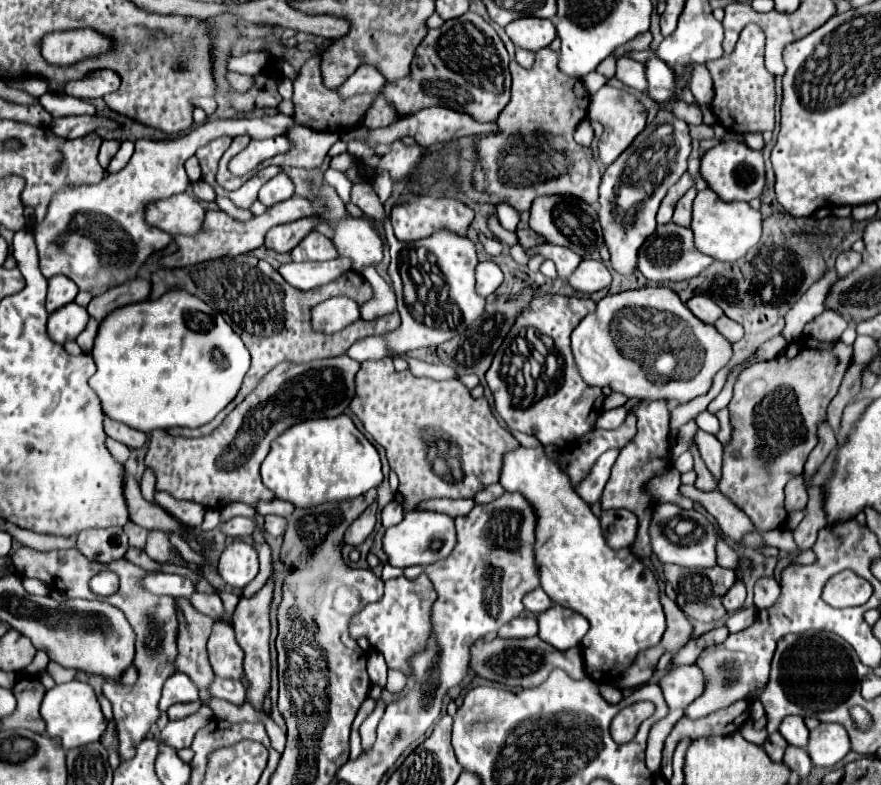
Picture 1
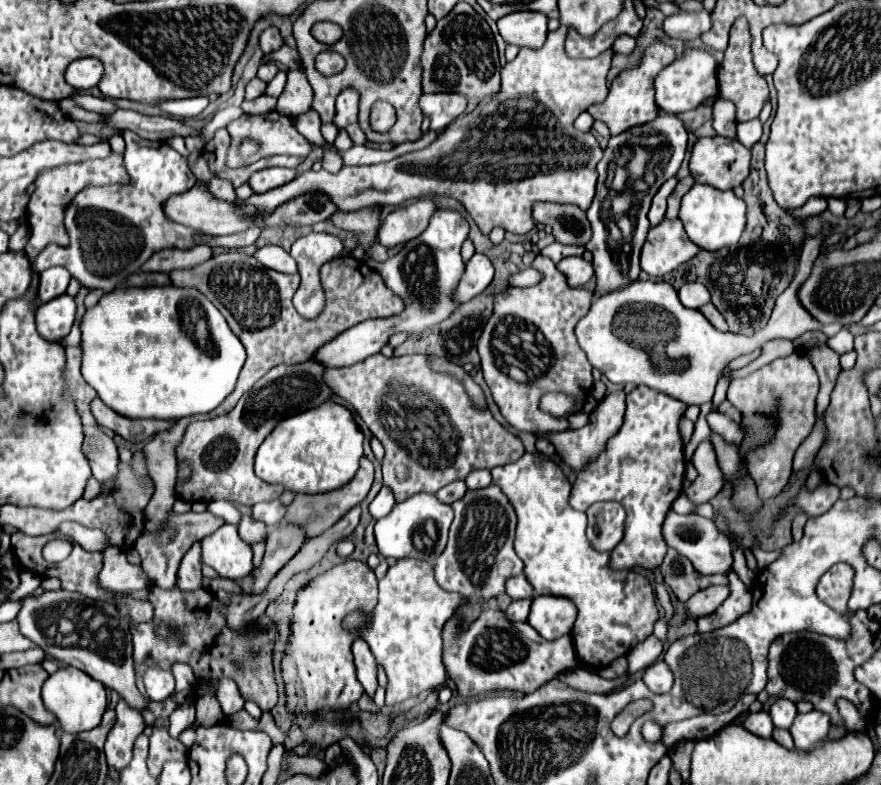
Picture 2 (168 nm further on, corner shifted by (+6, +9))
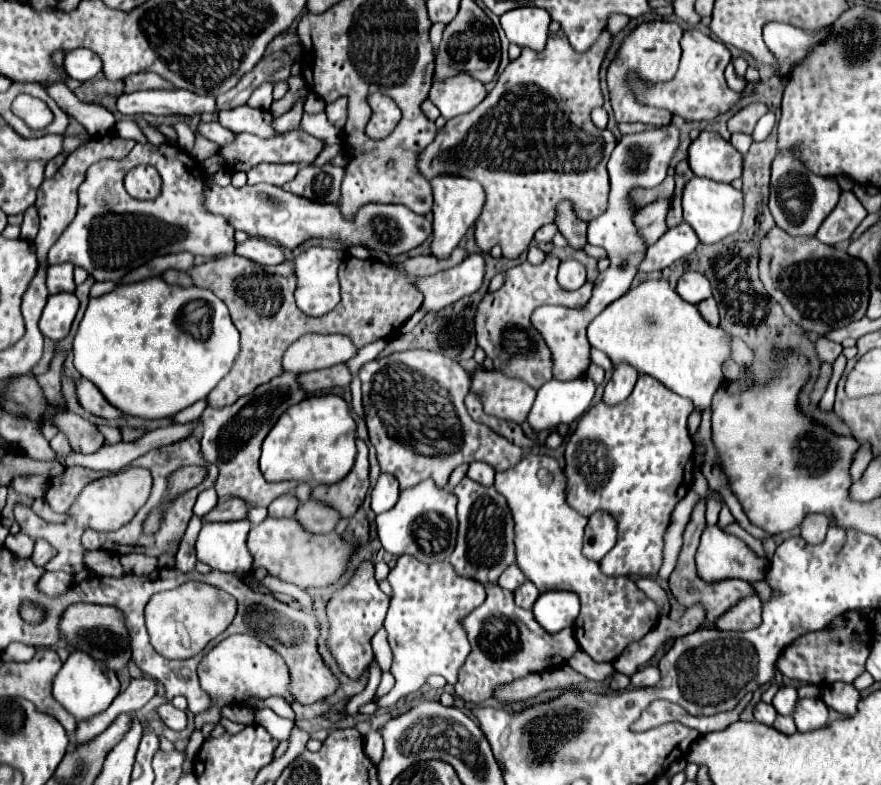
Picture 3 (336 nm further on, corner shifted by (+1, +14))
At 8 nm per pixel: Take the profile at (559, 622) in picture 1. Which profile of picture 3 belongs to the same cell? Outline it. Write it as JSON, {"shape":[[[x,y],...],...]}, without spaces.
{"shape":[[[563,590],[543,592],[533,606],[533,614],[547,632],[561,632],[561,628],[573,626],[579,616],[577,594]]]}

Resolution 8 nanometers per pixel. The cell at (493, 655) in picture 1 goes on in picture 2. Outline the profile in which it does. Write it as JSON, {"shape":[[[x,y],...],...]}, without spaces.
{"shape":[[[484,609],[476,621],[472,621],[472,625],[468,625],[464,631],[460,631],[462,625],[462,615],[452,617],[444,629],[442,629],[442,641],[444,641],[444,649],[442,649],[442,661],[446,667],[446,675],[454,681],[458,695],[470,699],[488,691],[520,691],[520,693],[532,693],[536,691],[540,685],[552,681],[556,675],[578,667],[578,657],[574,651],[574,645],[570,635],[546,641],[544,637],[540,637],[530,625],[526,623],[512,623],[504,617],[504,611],[492,611],[492,609]]]}

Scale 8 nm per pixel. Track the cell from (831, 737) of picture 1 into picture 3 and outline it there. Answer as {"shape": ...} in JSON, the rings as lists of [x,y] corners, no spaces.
{"shape":[[[803,698],[797,702],[797,710],[793,714],[795,726],[799,732],[811,732],[827,726],[829,708],[821,698]]]}

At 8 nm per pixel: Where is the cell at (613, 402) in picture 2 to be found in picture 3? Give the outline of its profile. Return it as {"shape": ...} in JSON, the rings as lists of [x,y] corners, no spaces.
{"shape":[[[629,366],[615,368],[611,380],[609,380],[607,386],[605,386],[603,402],[605,402],[607,406],[617,406],[617,404],[625,402],[625,400],[629,398],[629,394],[633,392],[637,378],[639,378],[637,370],[629,368]]]}

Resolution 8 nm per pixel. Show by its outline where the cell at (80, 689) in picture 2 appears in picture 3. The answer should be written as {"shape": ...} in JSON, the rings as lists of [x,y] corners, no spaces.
{"shape":[[[71,652],[67,662],[63,664],[63,668],[57,672],[57,676],[53,680],[53,696],[55,696],[55,700],[69,714],[73,714],[77,722],[89,720],[89,718],[97,716],[99,712],[105,712],[109,708],[109,704],[115,700],[117,694],[119,694],[117,676],[103,674],[101,664],[97,666],[97,662],[93,658],[89,658],[89,656],[85,656],[83,652]]]}

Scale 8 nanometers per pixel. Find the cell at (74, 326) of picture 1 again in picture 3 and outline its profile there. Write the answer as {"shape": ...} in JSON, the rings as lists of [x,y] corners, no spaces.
{"shape":[[[71,292],[49,296],[43,316],[41,316],[41,322],[39,322],[43,336],[47,336],[55,342],[63,340],[71,330],[77,308],[79,308],[79,300]]]}

